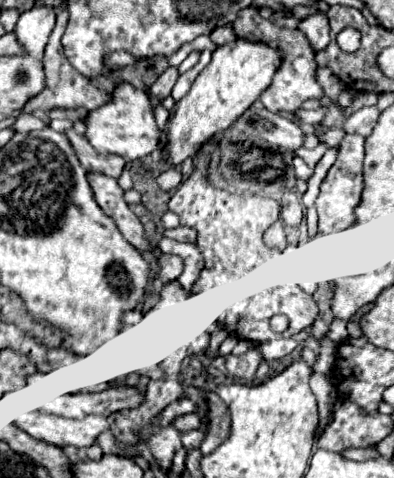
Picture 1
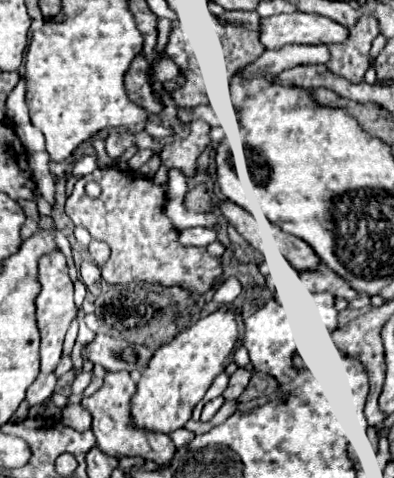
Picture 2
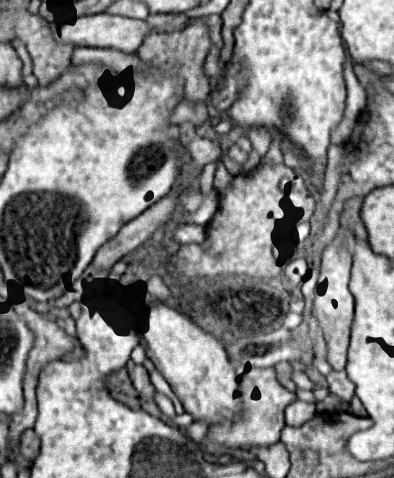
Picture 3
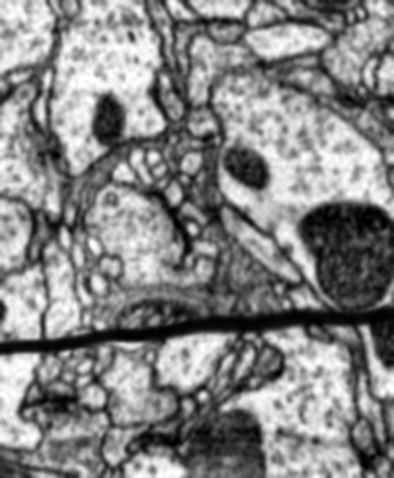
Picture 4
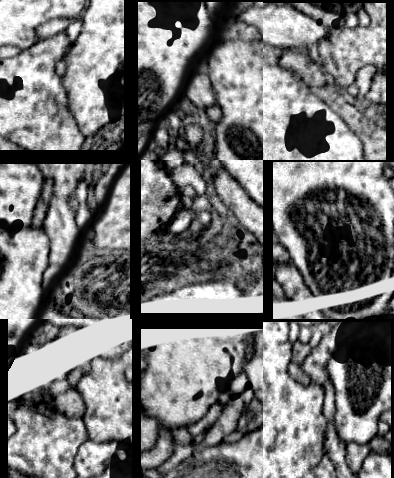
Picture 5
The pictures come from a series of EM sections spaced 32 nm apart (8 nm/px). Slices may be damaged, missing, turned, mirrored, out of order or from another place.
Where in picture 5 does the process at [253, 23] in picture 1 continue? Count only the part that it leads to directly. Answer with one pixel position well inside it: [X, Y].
[112, 412]

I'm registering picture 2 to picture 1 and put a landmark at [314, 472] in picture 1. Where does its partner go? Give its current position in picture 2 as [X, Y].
[15, 48]

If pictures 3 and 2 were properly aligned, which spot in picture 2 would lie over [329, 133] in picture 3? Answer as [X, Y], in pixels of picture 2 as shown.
[44, 140]

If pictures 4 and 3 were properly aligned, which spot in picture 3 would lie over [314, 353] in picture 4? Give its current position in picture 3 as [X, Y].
[76, 372]

